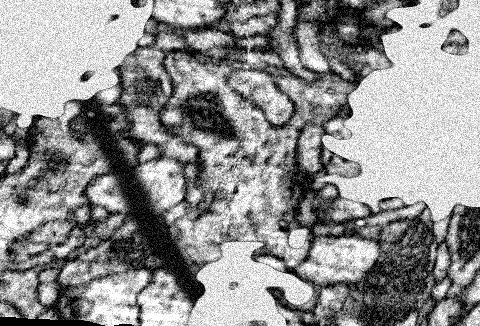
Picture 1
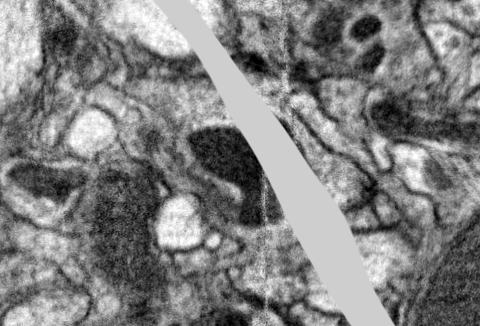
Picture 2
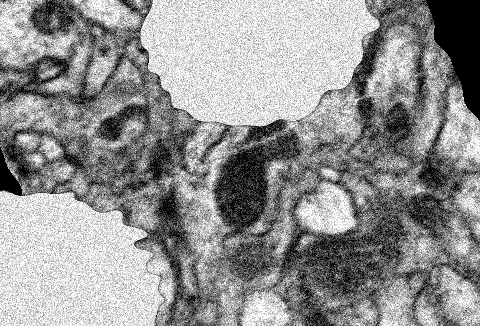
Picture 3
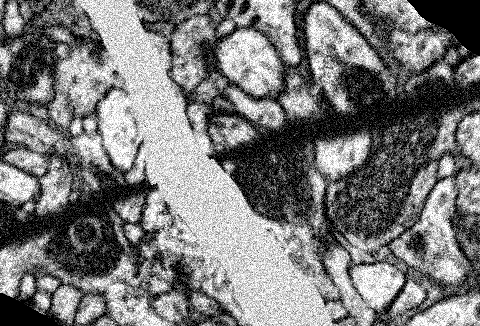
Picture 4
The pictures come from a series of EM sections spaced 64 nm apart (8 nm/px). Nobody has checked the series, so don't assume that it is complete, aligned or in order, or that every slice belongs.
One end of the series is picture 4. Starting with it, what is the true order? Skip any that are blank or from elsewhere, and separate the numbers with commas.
4, 2, 3, 1

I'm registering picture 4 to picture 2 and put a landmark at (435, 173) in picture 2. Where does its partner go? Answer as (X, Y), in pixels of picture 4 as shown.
(111, 116)

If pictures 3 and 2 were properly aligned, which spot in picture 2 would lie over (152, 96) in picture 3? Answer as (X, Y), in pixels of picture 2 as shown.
(378, 82)

